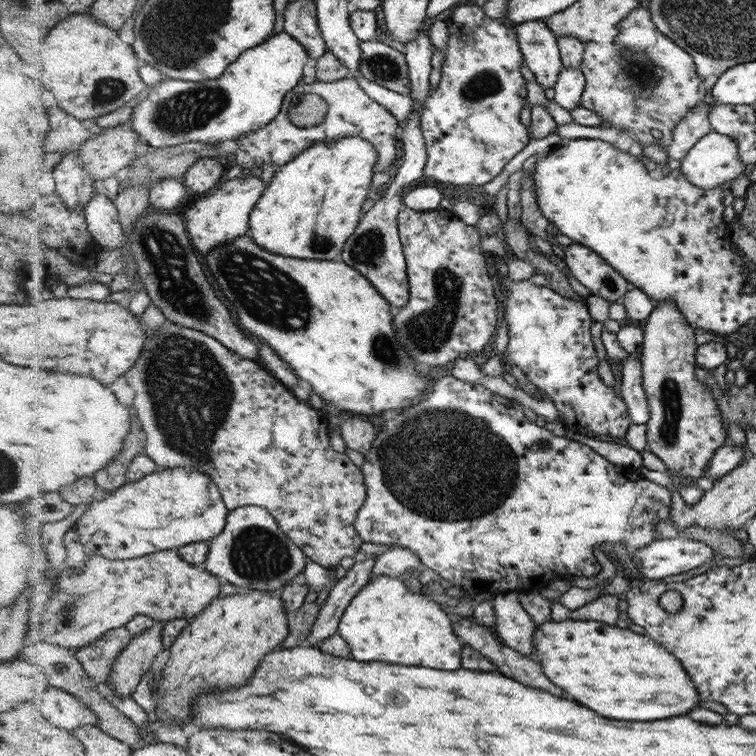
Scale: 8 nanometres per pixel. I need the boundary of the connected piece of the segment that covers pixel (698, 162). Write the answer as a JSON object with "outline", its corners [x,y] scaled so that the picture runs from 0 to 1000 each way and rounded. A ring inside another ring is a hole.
{"outline":[[[939,173],[899,213],[899,226],[923,249],[958,246],[984,229],[978,192],[966,180]]]}

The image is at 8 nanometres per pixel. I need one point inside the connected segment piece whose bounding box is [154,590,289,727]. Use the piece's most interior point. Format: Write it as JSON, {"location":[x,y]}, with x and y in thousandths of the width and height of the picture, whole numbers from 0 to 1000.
{"location":[292,858]}

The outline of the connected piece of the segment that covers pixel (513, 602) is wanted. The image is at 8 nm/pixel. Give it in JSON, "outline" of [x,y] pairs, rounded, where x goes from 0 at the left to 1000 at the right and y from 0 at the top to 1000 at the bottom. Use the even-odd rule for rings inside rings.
{"outline":[[[687,782],[660,783],[651,794],[656,808],[656,839],[667,852],[693,866],[706,862],[708,836],[713,829],[687,795]]]}

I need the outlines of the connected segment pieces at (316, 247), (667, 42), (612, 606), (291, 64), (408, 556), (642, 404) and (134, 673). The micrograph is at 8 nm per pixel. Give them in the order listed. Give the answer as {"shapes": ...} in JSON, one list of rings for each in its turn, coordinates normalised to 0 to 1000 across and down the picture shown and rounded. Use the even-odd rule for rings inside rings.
{"shapes":[[[[476,180],[413,190],[364,228],[348,263],[332,284],[335,317],[369,339],[452,345],[455,320],[475,300],[474,283],[487,259],[492,222],[500,214],[496,193]]],[[[854,7],[839,8],[828,24],[815,34],[796,42],[791,56],[771,56],[770,93],[774,103],[769,140],[786,147],[833,183],[843,185],[849,196],[873,190],[878,196],[893,183],[894,163],[907,156],[910,147],[934,130],[931,103],[925,101],[918,87],[918,75],[909,66],[899,63],[888,49],[873,42]]],[[[795,787],[772,802],[754,808],[751,817],[757,820],[794,821],[806,827],[813,827],[819,819],[819,795],[819,787]]],[[[373,41],[353,52],[352,57],[327,66],[291,103],[265,108],[217,103],[196,128],[183,136],[172,160],[177,164],[177,172],[185,177],[190,197],[230,194],[254,188],[296,190],[302,185],[320,185],[325,177],[333,177],[368,156],[381,120],[390,119],[394,103],[399,103],[407,73],[411,71],[390,49]]],[[[525,721],[519,722],[509,731],[499,735],[496,754],[493,754],[489,767],[505,761],[528,763],[542,751],[550,751],[556,745],[557,741],[550,730]]],[[[835,468],[823,480],[821,517],[824,529],[829,534],[832,550],[839,562],[854,561],[860,548],[852,513],[849,513],[849,480],[845,479],[845,468]]],[[[209,821],[198,833],[179,841],[179,847],[175,847],[161,866],[156,869],[156,873],[152,873],[153,877],[151,877],[151,885],[148,885],[143,901],[148,902],[149,915],[153,919],[163,923],[175,922],[175,918],[183,913],[188,897],[193,894],[193,889],[202,885],[206,873],[209,873],[209,865],[214,865],[218,858],[217,832],[220,832],[220,825],[220,821]]]]}

